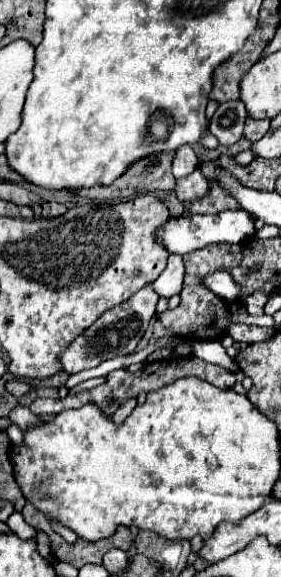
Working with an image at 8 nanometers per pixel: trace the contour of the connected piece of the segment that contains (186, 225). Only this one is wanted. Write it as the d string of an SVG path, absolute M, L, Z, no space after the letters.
M222 211L216 215L192 215L190 219L186 217L170 217L168 223L158 231L158 241L164 243L164 247L168 249L168 253L190 253L202 247L208 247L212 243L238 243L244 245L248 239L256 237L256 229L254 229L254 217L248 211Z

